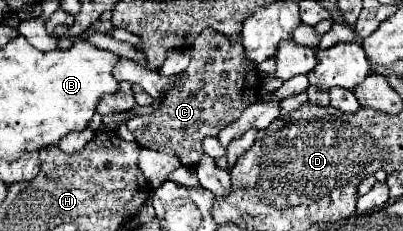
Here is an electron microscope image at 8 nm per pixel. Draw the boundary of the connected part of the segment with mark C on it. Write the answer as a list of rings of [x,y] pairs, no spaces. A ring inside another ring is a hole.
[[[204,29],[192,45],[192,59],[184,77],[162,97],[160,109],[126,121],[140,147],[176,155],[186,167],[198,165],[204,155],[202,139],[218,137],[226,125],[234,123],[246,107],[260,99],[260,73],[245,56],[240,39],[232,42],[214,29]]]

